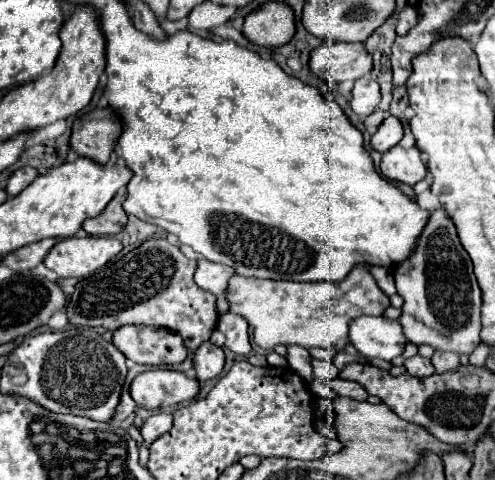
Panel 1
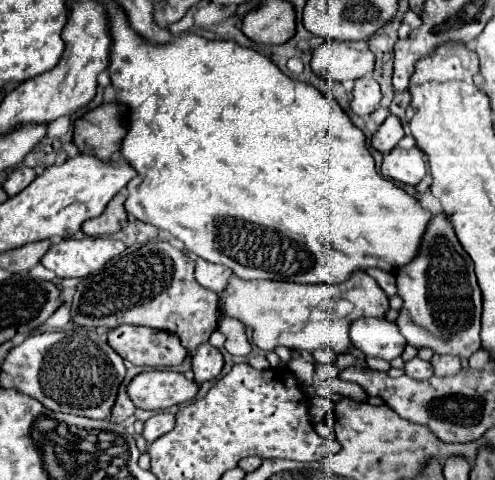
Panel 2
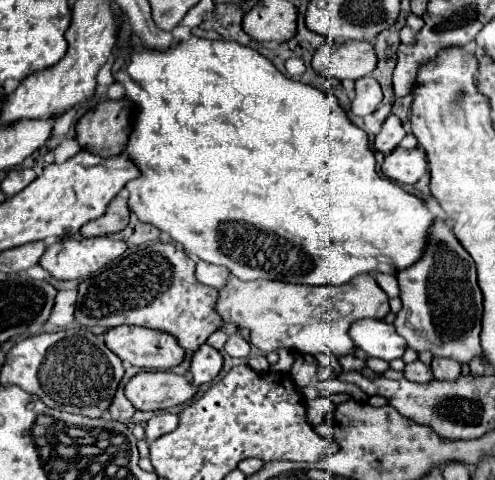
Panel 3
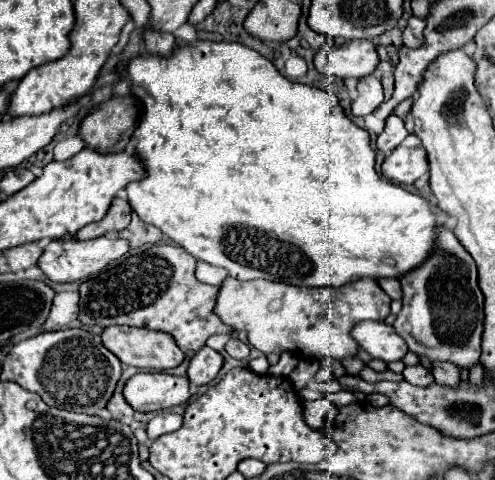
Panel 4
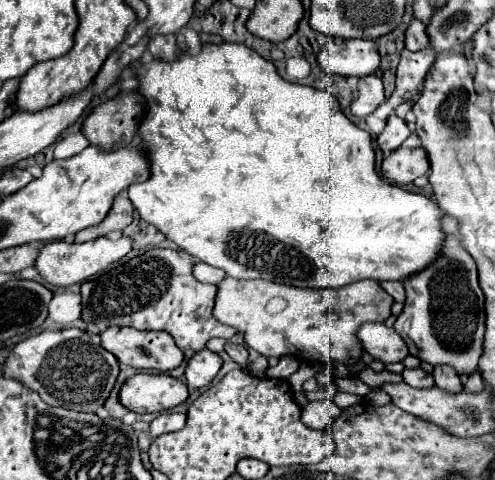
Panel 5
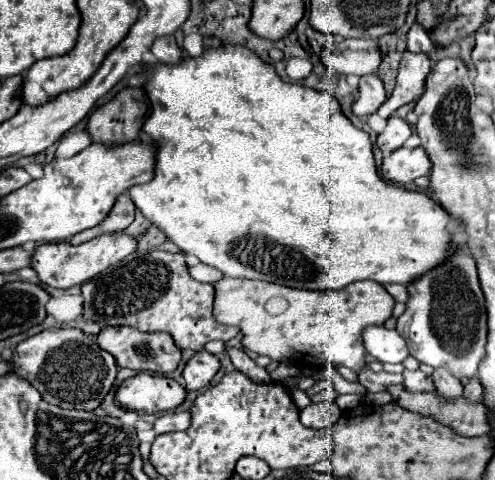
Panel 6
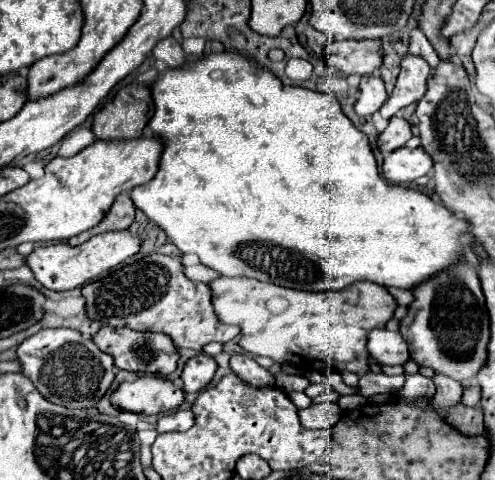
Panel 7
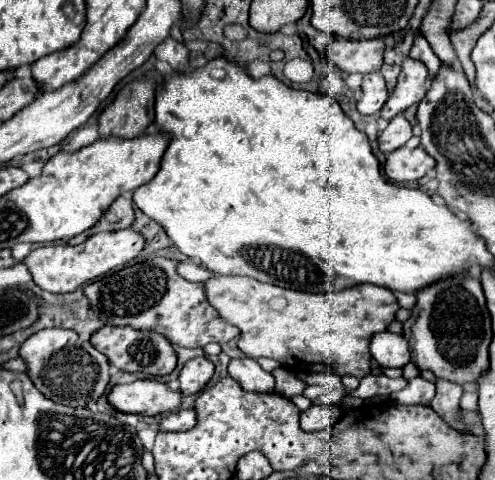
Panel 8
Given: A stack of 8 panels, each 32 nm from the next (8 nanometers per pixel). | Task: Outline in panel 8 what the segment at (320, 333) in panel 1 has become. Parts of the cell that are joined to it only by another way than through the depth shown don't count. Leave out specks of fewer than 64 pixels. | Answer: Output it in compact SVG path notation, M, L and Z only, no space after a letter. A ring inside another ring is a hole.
M214 276L206 282L208 300L220 318L228 324L240 328L238 348L250 358L274 358L283 367L291 368L291 358L297 360L301 369L310 373L334 372L338 376L366 376L370 372L370 352L368 340L372 332L382 332L394 320L396 310L400 308L394 294L388 288L380 288L376 284L358 284L346 288L344 292L326 292L326 294L308 294L286 290L274 284L264 284L246 276Z

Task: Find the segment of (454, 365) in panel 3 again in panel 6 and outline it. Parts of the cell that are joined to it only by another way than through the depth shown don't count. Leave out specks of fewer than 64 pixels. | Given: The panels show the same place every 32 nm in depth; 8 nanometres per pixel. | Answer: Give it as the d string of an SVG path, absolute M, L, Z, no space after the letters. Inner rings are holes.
M436 368L434 374L432 374L432 380L436 384L436 390L442 394L442 396L448 396L448 398L456 398L462 394L462 384L458 378L454 378L446 368Z

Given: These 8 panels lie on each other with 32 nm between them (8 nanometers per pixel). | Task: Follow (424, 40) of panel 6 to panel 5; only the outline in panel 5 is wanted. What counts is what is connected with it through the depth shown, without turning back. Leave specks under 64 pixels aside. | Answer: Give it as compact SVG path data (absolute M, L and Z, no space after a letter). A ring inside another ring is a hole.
M412 18L410 26L408 26L408 30L406 30L406 40L404 40L404 44L406 44L408 50L422 50L422 48L428 46L426 26L424 26L420 20Z

